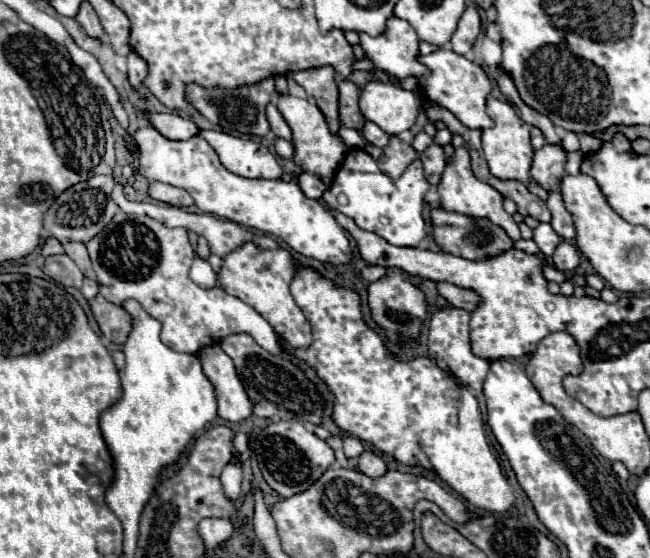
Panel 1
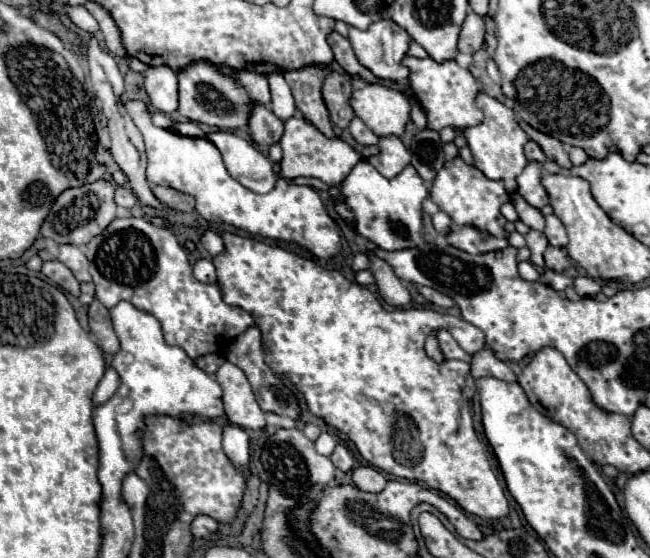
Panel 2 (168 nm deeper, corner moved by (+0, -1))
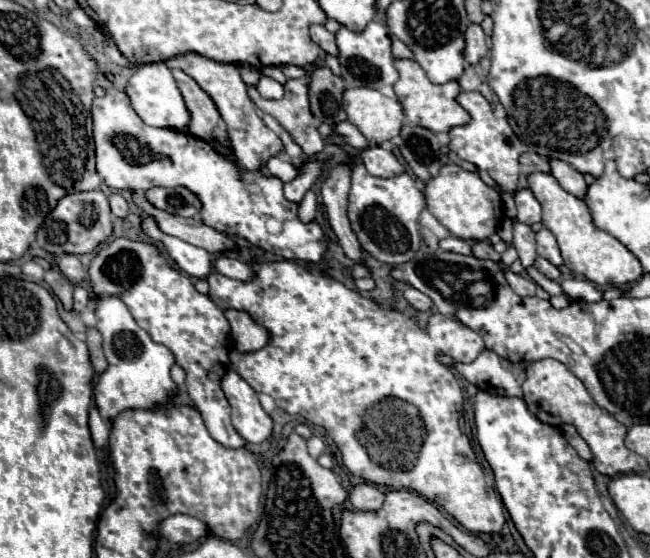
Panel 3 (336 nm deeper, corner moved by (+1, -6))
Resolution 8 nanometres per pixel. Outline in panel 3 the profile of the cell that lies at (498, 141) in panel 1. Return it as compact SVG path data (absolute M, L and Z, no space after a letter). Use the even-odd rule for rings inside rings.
M462 91L456 97L456 103L466 109L470 113L470 121L462 127L452 127L448 131L450 135L450 151L454 151L462 161L470 161L474 163L480 171L486 171L496 185L500 185L502 189L502 201L504 201L504 213L506 217L514 219L516 217L516 205L514 205L514 193L518 187L518 177L520 177L520 163L518 157L526 151L526 147L522 145L522 141L514 135L514 131L510 129L506 119L498 119L492 113L490 103L482 97L482 93L476 91Z

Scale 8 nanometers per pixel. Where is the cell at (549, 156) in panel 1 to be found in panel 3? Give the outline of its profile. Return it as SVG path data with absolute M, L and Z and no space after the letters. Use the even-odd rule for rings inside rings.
M522 189L516 193L514 197L516 201L516 209L518 209L518 215L516 219L520 223L526 223L526 225L534 225L542 219L542 209L540 209L540 203L536 201L536 197L530 193L530 189Z

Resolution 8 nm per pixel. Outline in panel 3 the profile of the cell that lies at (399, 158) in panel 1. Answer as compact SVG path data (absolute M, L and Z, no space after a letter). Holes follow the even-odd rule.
M378 145L364 149L362 159L364 159L368 173L372 173L374 177L388 179L388 177L396 177L404 171L404 167L398 163L398 159L392 155L392 151L386 151Z

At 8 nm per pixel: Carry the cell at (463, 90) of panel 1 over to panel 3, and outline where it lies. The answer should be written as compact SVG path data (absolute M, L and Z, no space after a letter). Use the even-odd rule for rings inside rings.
M394 59L394 67L400 75L400 79L394 83L394 95L400 99L408 121L424 129L432 129L434 133L446 133L450 127L468 123L468 113L464 113L464 109L456 105L456 93L460 93L460 85L456 81L444 85L430 83L426 73L414 59Z

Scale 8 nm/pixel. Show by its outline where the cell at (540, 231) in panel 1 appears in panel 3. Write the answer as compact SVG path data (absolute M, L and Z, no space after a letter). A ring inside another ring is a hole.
M514 223L514 247L518 251L518 259L522 261L524 267L530 267L534 265L534 259L536 259L536 239L534 239L534 231L524 225L524 223Z

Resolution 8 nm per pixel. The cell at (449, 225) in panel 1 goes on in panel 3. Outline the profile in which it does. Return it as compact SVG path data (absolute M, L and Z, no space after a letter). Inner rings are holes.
M476 243L474 247L472 247L472 253L474 253L474 257L478 257L478 259L492 259L492 261L500 261L500 255L492 249L492 245L488 245L488 243Z

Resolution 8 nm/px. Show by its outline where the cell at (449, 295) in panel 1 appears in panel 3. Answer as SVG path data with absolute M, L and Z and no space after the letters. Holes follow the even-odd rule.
M406 287L404 299L406 299L414 309L418 309L418 311L428 311L428 309L432 309L432 305L434 305L430 297L426 297L424 293L420 293L420 291L414 289L414 287Z

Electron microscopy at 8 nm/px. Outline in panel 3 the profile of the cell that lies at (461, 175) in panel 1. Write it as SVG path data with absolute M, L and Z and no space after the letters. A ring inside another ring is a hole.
M444 165L440 175L426 183L424 197L428 211L458 239L484 241L496 231L498 223L504 219L500 193L490 189L478 177L478 173L464 171L458 165Z

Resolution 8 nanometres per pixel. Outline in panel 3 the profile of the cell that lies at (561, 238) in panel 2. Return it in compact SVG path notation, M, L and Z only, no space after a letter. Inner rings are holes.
M542 229L540 233L536 233L536 253L544 259L548 259L552 265L560 267L562 265L562 257L560 257L560 249L556 245L554 235L548 229Z

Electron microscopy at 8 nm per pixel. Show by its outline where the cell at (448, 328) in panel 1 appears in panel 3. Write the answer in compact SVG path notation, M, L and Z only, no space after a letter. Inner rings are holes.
M482 351L472 363L468 365L458 365L452 363L448 357L442 355L442 363L444 365L454 365L458 369L458 373L470 381L472 385L476 385L482 391L488 391L492 395L502 395L502 397L520 397L522 395L522 387L518 385L518 381L514 379L514 375L502 367L500 363L502 359L492 353L492 351Z

